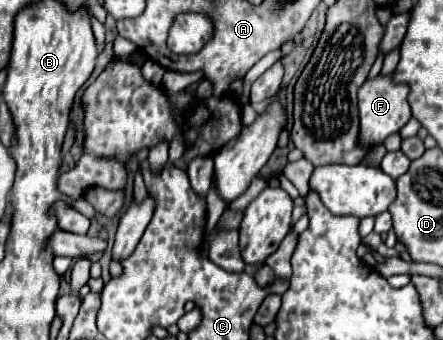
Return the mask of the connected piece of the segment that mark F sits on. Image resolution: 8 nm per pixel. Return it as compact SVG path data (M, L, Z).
M378 75L368 79L358 91L358 109L360 109L360 143L362 145L378 145L392 133L398 133L408 119L412 117L408 105L410 87L406 83L394 83L390 75Z

